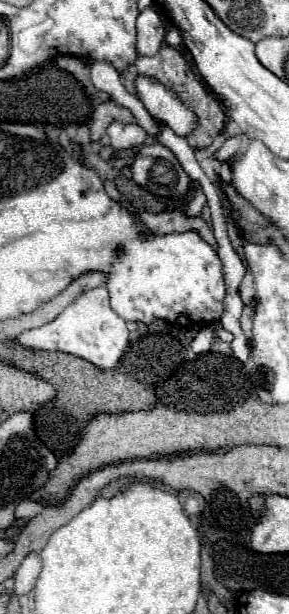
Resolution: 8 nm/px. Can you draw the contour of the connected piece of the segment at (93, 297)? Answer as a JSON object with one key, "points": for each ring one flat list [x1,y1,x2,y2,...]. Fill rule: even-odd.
{"points":[[95,288,95,290,89,290,89,292,85,292,85,294,81,294,81,298,77,298,77,300,73,302,73,304,69,304,69,306,67,306,67,308,65,308,65,310,63,310,63,312,61,312,61,314,59,314,59,316,57,316,57,318,55,318,53,322,49,322,49,324,45,324,45,326,41,326,41,328,37,328,37,330,27,330,27,332,25,332,25,334,21,334,21,338,17,338,17,340,19,340,19,344,23,344,23,346,27,346,27,348,37,348,37,350,59,350,59,352,67,352,67,354,73,354,73,356,79,356,79,358,85,358,85,360,89,360,91,364,95,364,95,366,99,366,101,370,112,370,117,367,119,362,121,361,123,362,123,354,125,354,125,350,127,350,127,348,129,348,131,344,137,344,137,340,139,340,141,336,147,336,147,334,141,335,141,333,138,331,138,325,137,325,138,323,139,322,126,322,125,320,123,320,123,318,119,318,119,316,117,316,117,314,115,314,115,312,113,312,113,310,109,308,109,294,107,294,107,290,105,290,105,288],[130,331,136,331,136,340,130,339,130,336,129,336]]}

